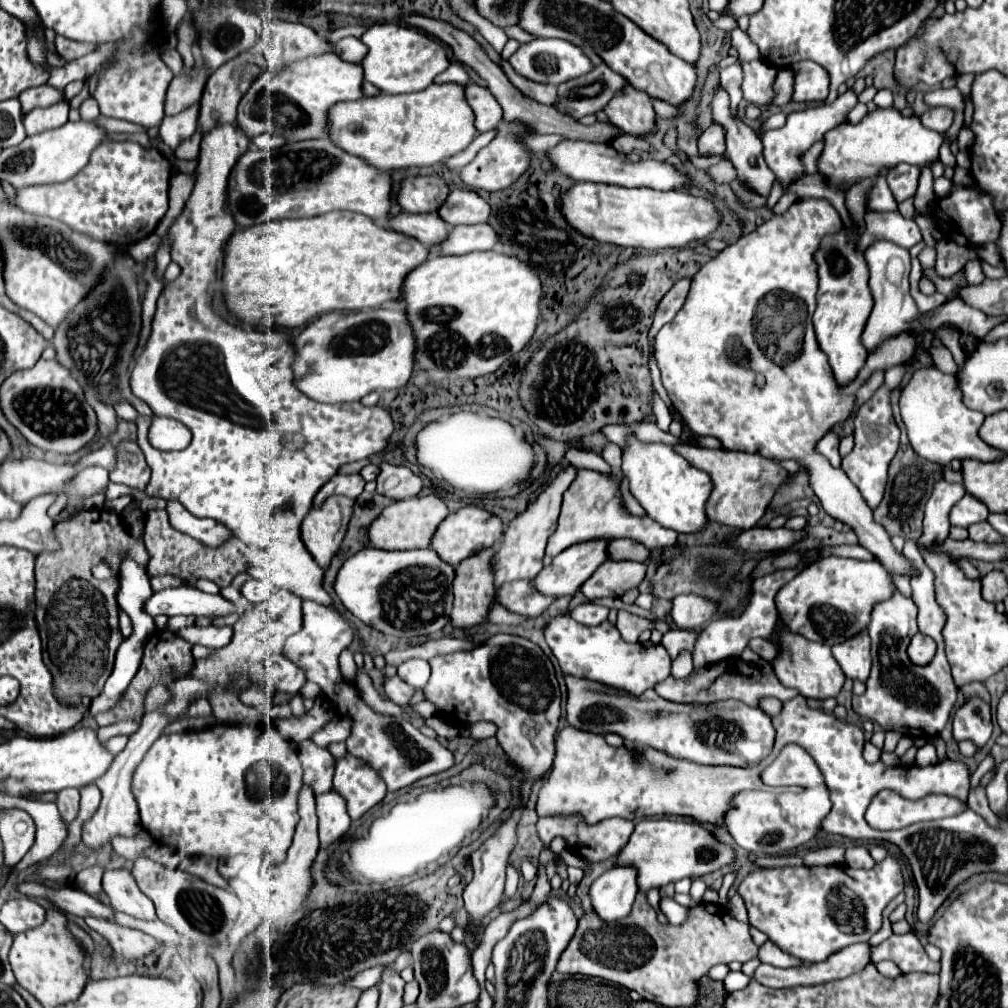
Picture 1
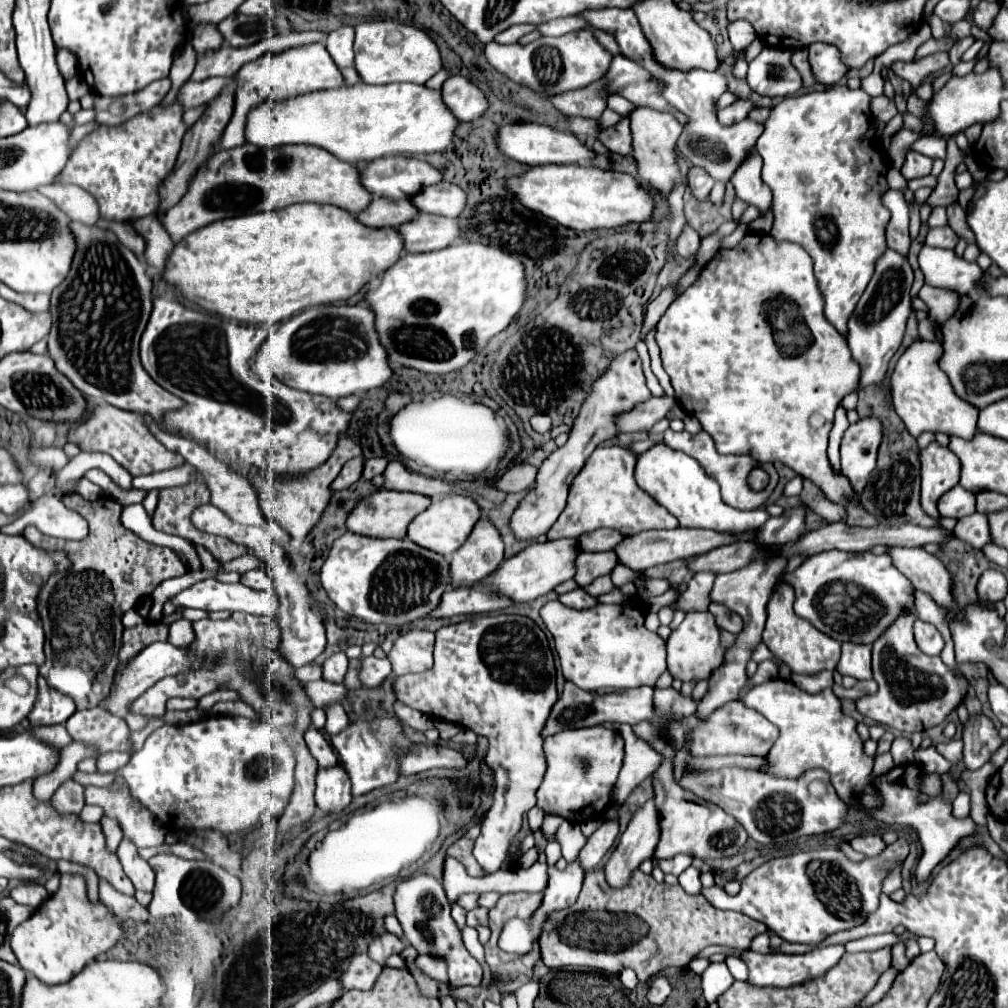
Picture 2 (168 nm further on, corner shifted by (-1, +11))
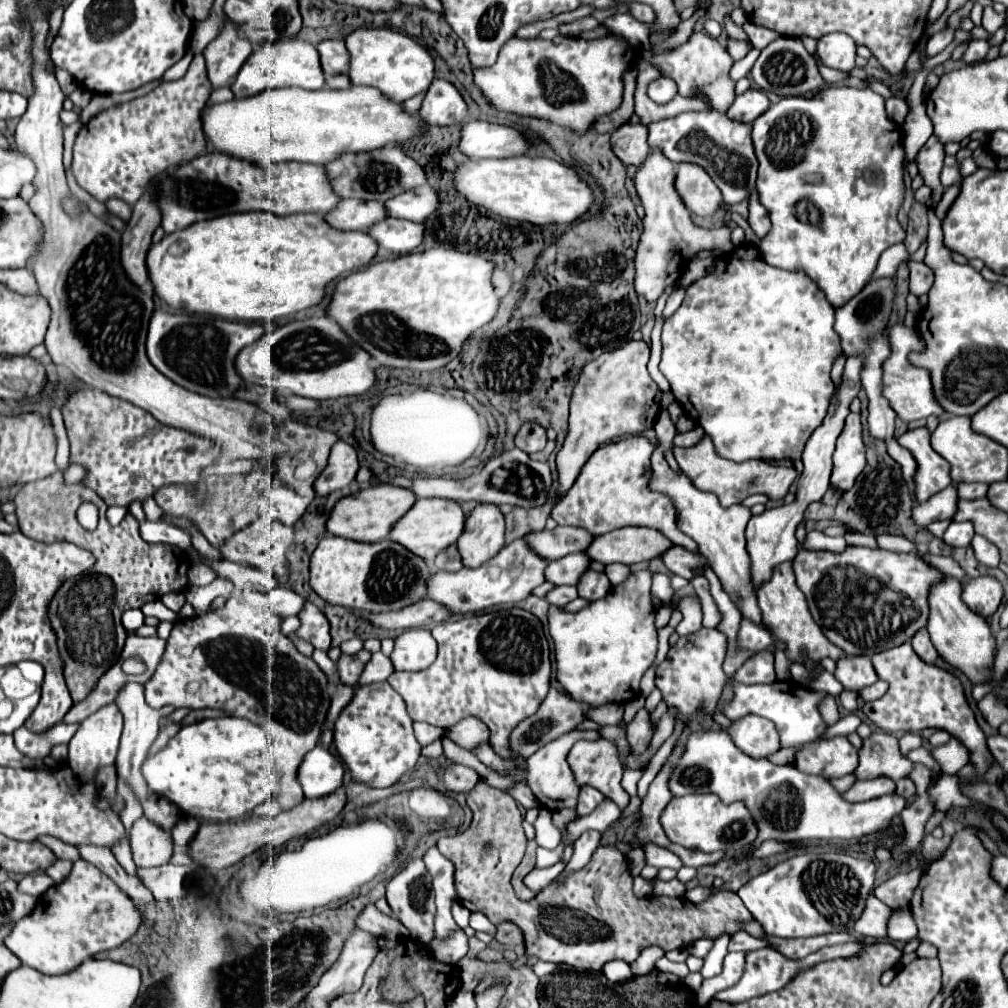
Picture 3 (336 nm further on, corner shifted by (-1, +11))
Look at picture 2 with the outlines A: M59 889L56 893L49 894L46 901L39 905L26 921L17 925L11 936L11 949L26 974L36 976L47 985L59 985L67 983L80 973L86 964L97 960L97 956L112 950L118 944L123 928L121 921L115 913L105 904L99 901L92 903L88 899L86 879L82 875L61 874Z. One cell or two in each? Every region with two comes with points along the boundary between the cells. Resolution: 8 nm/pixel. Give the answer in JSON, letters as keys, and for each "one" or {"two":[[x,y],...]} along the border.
{"A":"one"}

